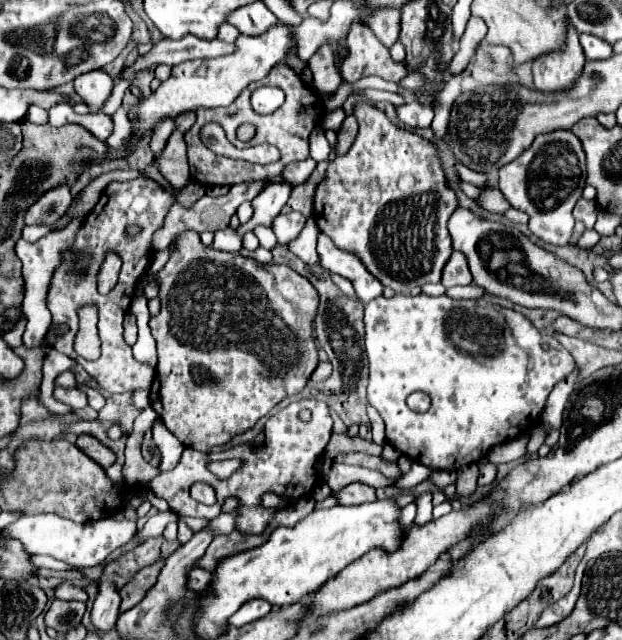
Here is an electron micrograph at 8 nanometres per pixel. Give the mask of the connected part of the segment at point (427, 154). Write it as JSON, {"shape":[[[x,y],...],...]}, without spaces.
{"shape":[[[357,105],[355,117],[359,121],[359,135],[353,147],[329,163],[327,175],[315,191],[313,219],[319,231],[329,235],[341,249],[355,249],[367,269],[395,293],[409,293],[413,287],[439,283],[441,271],[453,253],[447,221],[457,209],[457,197],[447,185],[435,147],[419,135],[399,129],[383,111],[371,105]]]}

